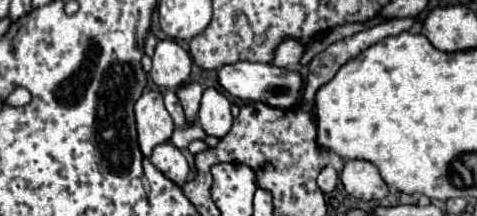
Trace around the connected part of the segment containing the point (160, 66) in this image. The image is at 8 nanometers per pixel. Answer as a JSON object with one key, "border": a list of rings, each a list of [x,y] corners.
{"border":[[[161,39],[155,45],[151,79],[155,85],[165,89],[177,89],[189,81],[191,57],[189,53],[173,39]]]}

